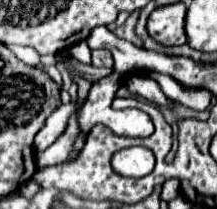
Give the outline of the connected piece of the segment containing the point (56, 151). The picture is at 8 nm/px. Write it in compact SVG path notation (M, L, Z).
M75 112L75 114L71 116L69 126L67 126L67 130L63 132L63 136L61 136L53 146L49 146L47 150L37 154L37 158L35 158L37 168L53 166L53 164L64 162L67 156L69 156L69 152L71 152L77 136L79 136L79 128L77 128L77 112Z

